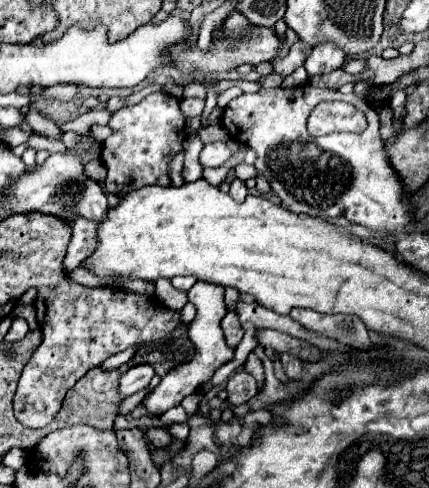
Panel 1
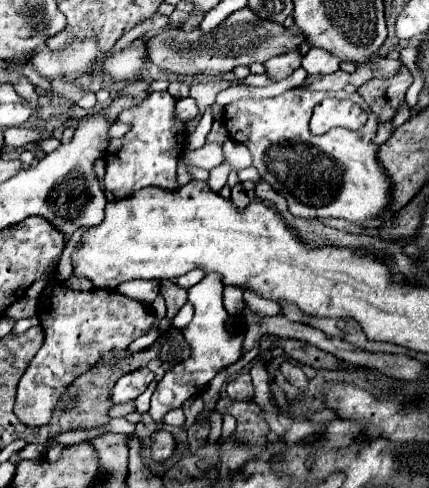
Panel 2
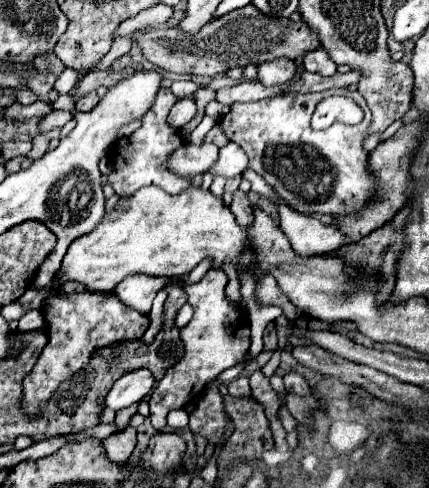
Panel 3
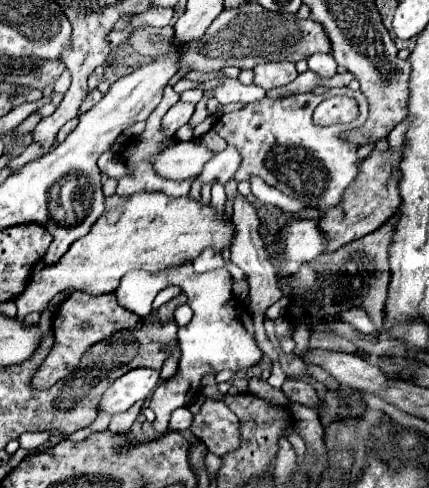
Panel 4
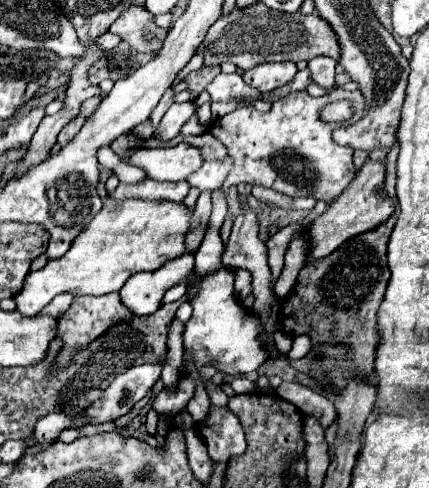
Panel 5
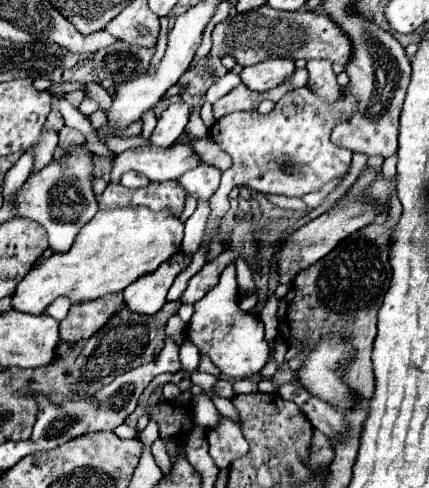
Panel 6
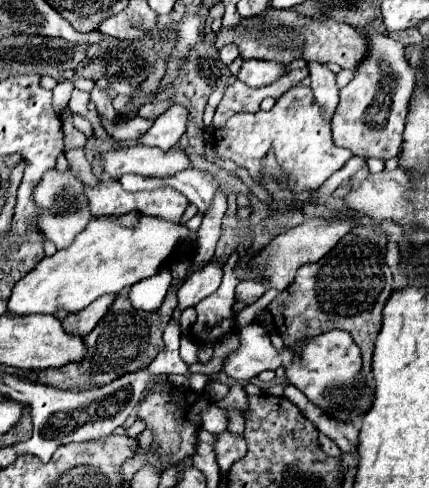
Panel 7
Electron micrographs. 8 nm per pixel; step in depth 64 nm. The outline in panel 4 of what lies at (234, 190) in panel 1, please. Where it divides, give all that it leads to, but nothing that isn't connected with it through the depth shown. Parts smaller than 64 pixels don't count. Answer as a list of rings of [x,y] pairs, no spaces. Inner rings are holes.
[[[236,196],[234,200],[234,216],[232,216],[232,224],[234,224],[234,240],[230,244],[230,260],[236,262],[236,266],[240,266],[244,270],[244,274],[250,278],[250,312],[253,314],[254,335],[258,347],[267,355],[272,362],[280,364],[280,349],[275,349],[267,337],[264,329],[264,312],[266,308],[270,308],[274,302],[278,302],[282,298],[282,292],[278,290],[276,284],[276,270],[272,268],[272,264],[268,262],[268,250],[266,250],[266,242],[262,240],[258,228],[260,228],[260,218],[256,208],[244,198],[244,196]]]

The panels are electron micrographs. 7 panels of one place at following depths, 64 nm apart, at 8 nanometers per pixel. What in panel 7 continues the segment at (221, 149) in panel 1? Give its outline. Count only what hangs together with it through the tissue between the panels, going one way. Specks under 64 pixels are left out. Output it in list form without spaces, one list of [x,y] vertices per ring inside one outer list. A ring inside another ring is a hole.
[[[130,146],[130,148],[110,148],[100,154],[100,164],[114,180],[122,174],[140,174],[140,176],[174,176],[180,170],[186,170],[190,160],[182,150],[162,152],[148,146]]]

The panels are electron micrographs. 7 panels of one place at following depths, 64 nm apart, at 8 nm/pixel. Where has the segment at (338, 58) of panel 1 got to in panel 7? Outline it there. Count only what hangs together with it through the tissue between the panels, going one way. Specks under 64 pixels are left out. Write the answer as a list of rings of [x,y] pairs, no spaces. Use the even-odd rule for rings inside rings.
[[[308,64],[310,78],[312,78],[312,90],[318,106],[324,110],[324,118],[332,120],[332,114],[338,104],[338,86],[336,76],[330,72],[324,64]]]

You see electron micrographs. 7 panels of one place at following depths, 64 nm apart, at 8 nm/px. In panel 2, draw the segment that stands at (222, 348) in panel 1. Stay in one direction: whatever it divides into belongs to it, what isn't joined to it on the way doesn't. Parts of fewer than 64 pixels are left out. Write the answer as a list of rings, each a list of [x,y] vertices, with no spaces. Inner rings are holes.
[[[206,274],[202,282],[188,288],[188,302],[194,306],[194,318],[182,330],[184,340],[190,346],[190,356],[182,360],[180,364],[174,364],[164,378],[158,382],[152,402],[150,402],[150,416],[156,424],[164,422],[164,414],[174,408],[182,408],[182,404],[188,398],[194,398],[200,394],[200,390],[226,366],[234,364],[242,356],[244,348],[244,326],[240,320],[230,320],[230,314],[224,308],[222,302],[222,290],[224,282],[220,274]]]

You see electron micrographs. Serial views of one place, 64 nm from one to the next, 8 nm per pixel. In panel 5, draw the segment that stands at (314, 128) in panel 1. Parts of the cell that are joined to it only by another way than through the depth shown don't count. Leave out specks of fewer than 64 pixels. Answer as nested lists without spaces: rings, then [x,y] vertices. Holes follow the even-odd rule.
[[[332,102],[322,112],[322,118],[328,122],[344,122],[350,116],[352,116],[352,104],[350,102]]]

